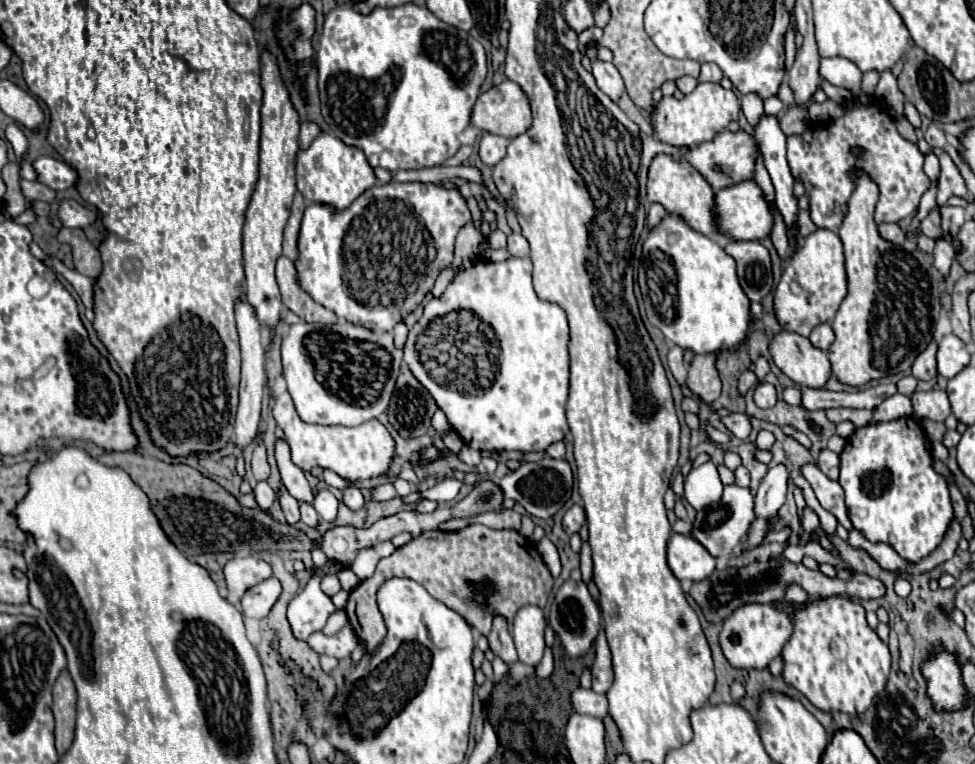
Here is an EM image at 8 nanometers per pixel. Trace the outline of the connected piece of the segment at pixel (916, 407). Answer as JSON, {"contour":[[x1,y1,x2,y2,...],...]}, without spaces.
{"contour":[[943,390,915,392,913,394,913,412,919,418,929,418,935,422,943,422,951,414,949,398]]}

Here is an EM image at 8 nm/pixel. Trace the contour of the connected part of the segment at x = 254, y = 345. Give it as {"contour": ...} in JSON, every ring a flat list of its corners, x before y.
{"contour":[[241,296,235,302,235,320,237,330,241,338,241,388,239,388,239,408,237,408,237,420,235,420,235,438,241,448,251,444,251,440,257,436,257,426,261,420,261,404,263,404,263,386,267,382,265,374,265,350,261,344,261,324,257,322,257,316,253,314,253,306,249,306,247,298]]}

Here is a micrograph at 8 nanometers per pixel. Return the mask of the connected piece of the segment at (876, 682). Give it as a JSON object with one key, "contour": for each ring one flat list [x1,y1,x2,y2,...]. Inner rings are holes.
{"contour":[[827,598,807,606,805,610,787,608,785,612,789,612,795,620,793,636,783,648,785,680,805,694,819,710,839,710,851,716,863,714,871,706,873,698,885,688,891,668,889,648,867,626,863,606,849,598],[837,636,843,638,849,648,845,658,835,658,831,652,831,642]]}

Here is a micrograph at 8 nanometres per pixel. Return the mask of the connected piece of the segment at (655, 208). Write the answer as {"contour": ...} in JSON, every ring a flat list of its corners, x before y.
{"contour":[[651,204,651,210,647,214,647,224,649,224,649,230,653,226,657,226,657,222,661,222,661,218,665,216,665,208,661,204]]}

